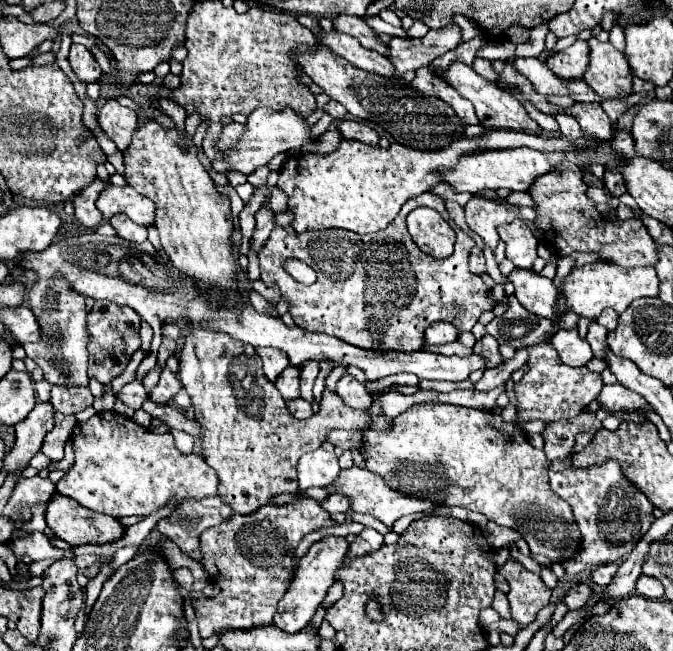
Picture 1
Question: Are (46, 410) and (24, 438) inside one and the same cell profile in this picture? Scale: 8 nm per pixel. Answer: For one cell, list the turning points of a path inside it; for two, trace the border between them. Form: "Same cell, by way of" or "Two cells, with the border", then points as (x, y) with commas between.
Same cell, by way of (33, 421)

